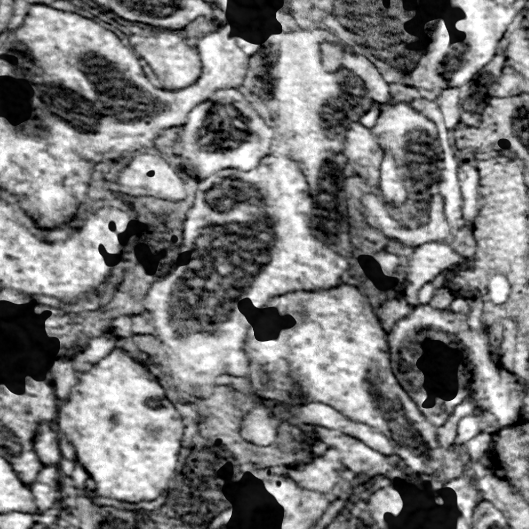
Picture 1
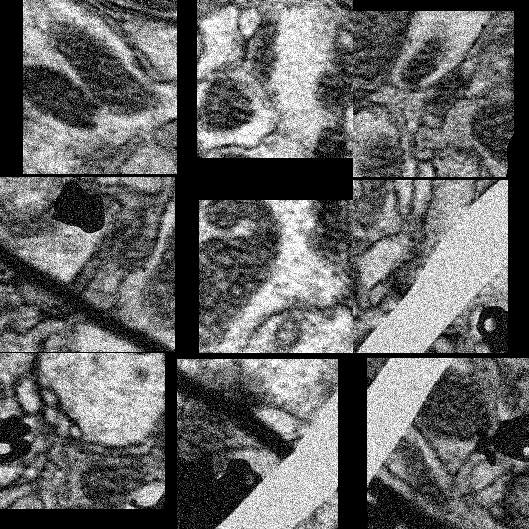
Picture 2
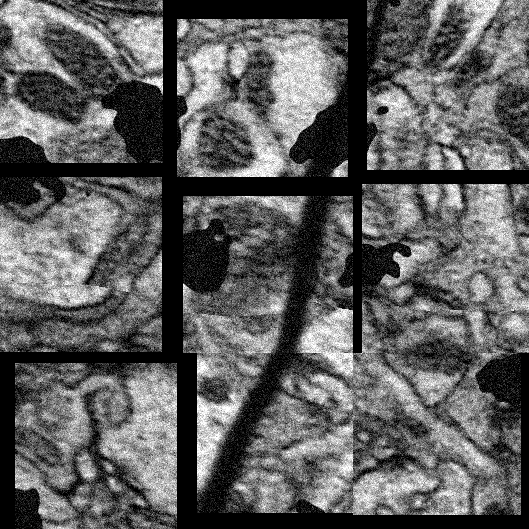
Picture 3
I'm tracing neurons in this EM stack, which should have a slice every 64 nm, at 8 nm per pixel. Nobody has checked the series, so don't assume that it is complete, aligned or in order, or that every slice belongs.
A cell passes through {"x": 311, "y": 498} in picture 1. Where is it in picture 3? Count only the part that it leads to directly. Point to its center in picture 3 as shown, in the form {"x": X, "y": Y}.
{"x": 275, "y": 493}

